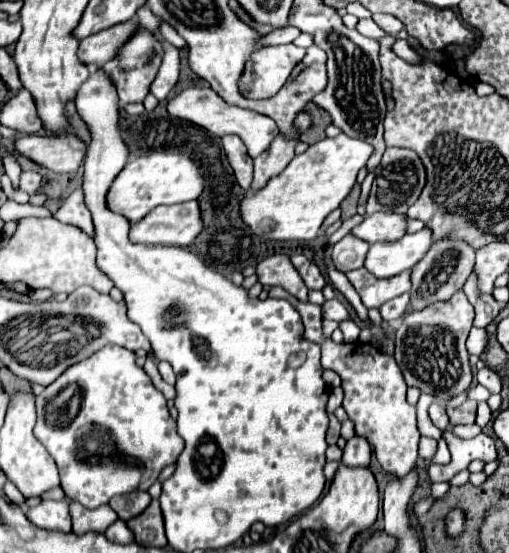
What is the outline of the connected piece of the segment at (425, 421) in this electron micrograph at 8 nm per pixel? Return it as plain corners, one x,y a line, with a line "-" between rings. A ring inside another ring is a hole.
422,393
416,405
416,413
421,435
439,440
443,437
443,433
432,423
428,415
428,408
434,400
435,397
433,395

